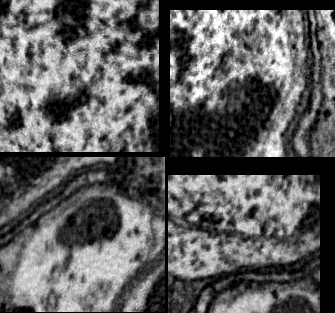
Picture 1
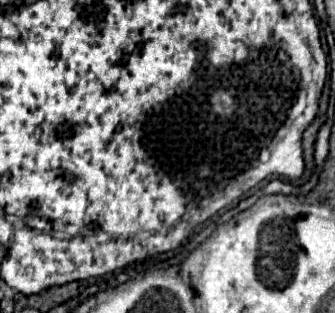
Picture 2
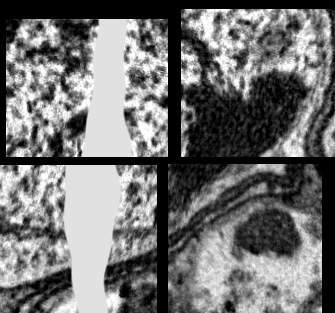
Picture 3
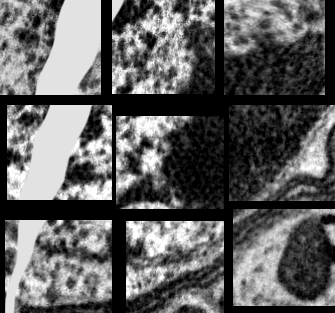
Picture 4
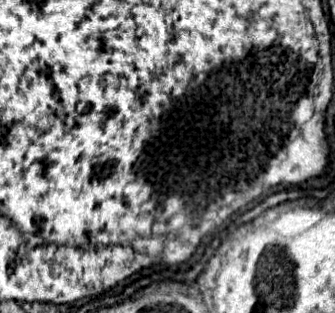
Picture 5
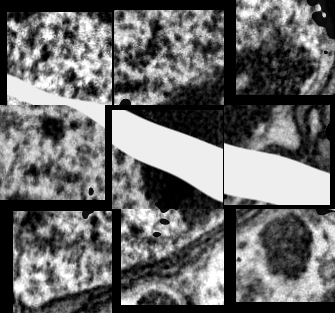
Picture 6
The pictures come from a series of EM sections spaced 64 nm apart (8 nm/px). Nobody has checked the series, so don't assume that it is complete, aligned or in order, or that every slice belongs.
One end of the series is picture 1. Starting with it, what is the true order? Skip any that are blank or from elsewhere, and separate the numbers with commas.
1, 3, 6, 2, 4, 5

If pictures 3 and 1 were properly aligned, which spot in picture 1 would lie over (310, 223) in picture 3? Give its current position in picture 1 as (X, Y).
(137, 212)

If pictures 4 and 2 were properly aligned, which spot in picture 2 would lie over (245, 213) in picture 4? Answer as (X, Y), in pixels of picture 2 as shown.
(212, 212)

